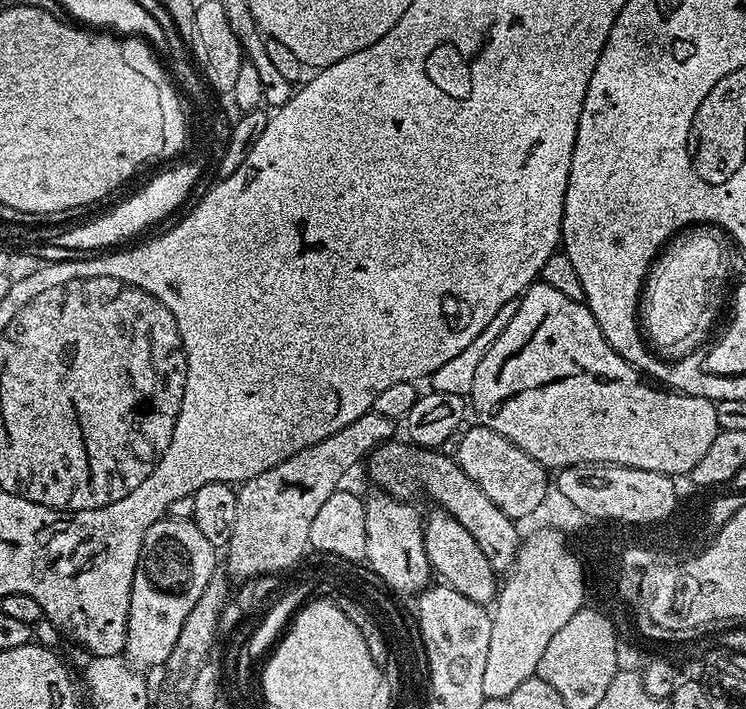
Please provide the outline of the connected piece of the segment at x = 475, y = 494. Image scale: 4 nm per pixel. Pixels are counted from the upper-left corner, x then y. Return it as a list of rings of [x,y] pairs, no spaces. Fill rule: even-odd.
[[[389,442],[379,444],[367,457],[368,476],[379,491],[387,492],[398,500],[415,501],[415,496],[425,496],[433,500],[439,511],[447,512],[460,523],[462,530],[470,530],[470,538],[478,542],[482,554],[486,554],[486,562],[497,574],[507,574],[512,570],[512,563],[522,543],[522,532],[519,532],[517,521],[511,520],[486,493],[468,475],[462,471],[455,459],[445,456],[439,450],[417,448],[411,442],[396,444]]]

